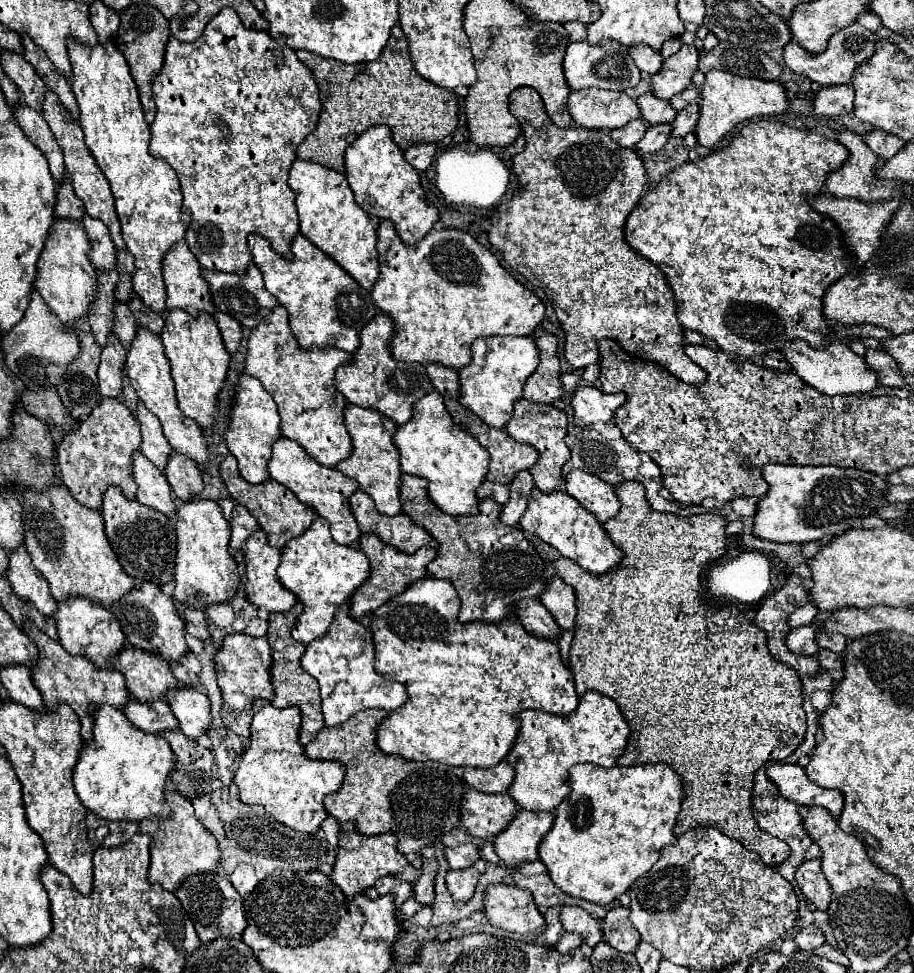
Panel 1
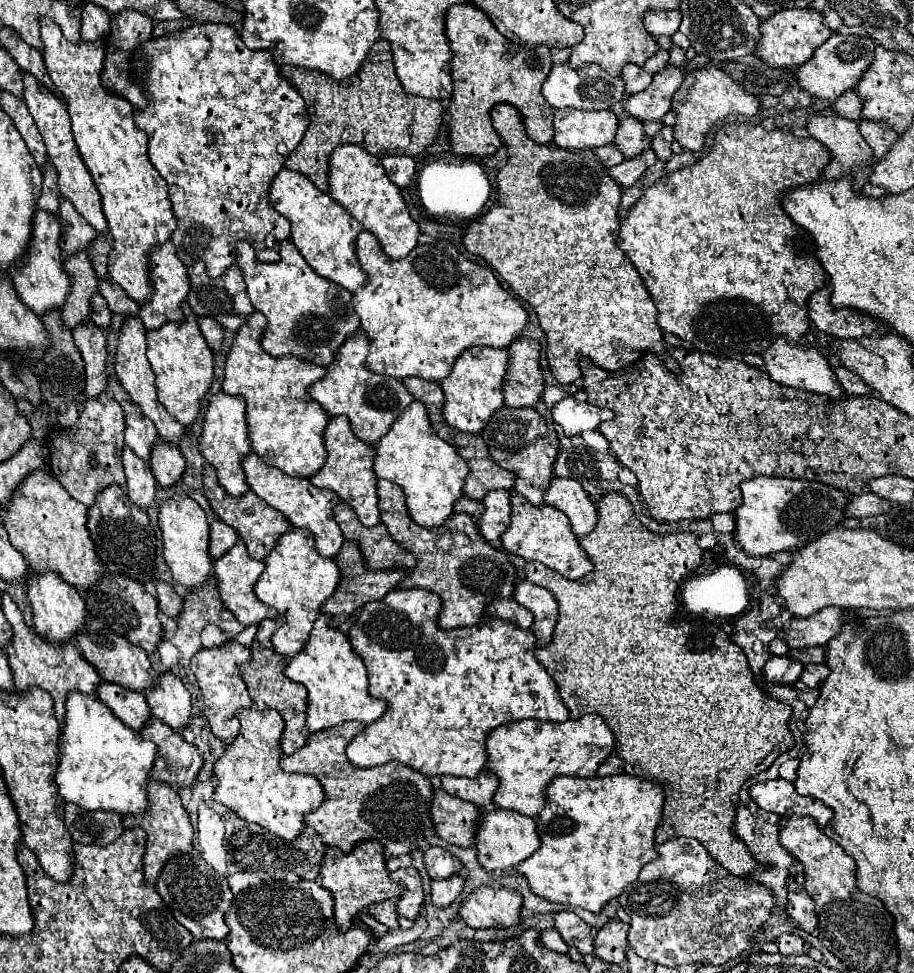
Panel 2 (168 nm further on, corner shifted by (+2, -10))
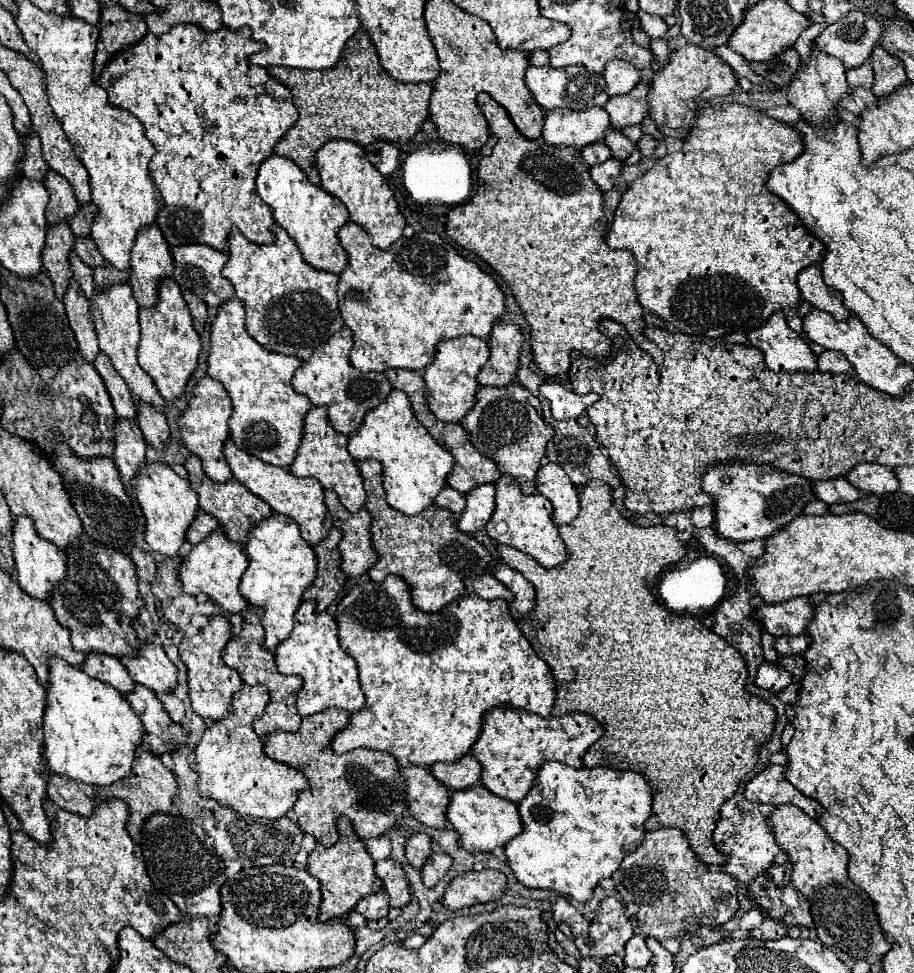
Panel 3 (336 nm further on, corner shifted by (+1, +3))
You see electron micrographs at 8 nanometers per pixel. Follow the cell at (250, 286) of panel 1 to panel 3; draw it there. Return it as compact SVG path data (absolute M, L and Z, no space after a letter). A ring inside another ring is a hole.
M189 244L171 248L171 256L173 256L173 280L179 284L181 290L195 292L209 308L217 308L219 304L223 304L223 300L229 300L229 296L235 294L231 284L227 284L227 280L223 280L221 276L223 264L227 262L227 252L219 252L203 244Z

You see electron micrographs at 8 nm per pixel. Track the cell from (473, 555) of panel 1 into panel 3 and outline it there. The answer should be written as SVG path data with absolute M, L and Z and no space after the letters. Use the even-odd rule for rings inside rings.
M357 460L357 468L363 478L367 492L365 508L371 514L371 542L377 554L377 562L369 568L369 578L383 582L385 576L401 576L409 590L411 602L423 612L439 612L445 604L455 600L463 590L461 574L483 574L489 570L491 554L475 538L459 532L451 512L429 506L419 516L403 516L401 512L391 512L383 500L383 480L379 480L379 462Z

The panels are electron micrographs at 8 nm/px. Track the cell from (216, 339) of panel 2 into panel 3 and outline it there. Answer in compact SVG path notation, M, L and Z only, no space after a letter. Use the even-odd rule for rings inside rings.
M183 292L183 298L185 298L185 302L187 302L187 308L189 308L189 312L191 312L191 316L193 316L193 328L197 330L197 332L203 332L203 328L205 328L205 318L207 318L207 306L203 304L203 300L199 300L193 292Z

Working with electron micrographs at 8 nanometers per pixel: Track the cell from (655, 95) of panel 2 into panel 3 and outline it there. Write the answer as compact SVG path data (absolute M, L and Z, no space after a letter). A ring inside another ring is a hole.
M639 82L629 94L613 96L603 106L609 114L609 128L619 130L625 126L635 126L647 118L647 82Z

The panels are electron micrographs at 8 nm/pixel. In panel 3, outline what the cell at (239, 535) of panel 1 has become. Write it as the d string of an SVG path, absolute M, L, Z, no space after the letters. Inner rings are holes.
M197 512L195 514L195 520L189 524L187 528L187 534L185 534L185 540L189 544L197 544L199 540L203 540L209 532L217 530L219 524L215 524L215 518L213 516L207 516L205 512Z

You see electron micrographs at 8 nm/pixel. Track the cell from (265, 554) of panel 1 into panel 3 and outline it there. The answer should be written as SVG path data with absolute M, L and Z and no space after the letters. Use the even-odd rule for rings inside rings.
M213 530L205 540L201 540L199 544L195 544L189 554L183 558L181 566L179 566L179 580L181 580L181 590L185 594L197 596L207 594L211 600L215 600L221 608L225 608L231 614L241 612L243 608L247 608L249 604L239 596L239 576L245 572L247 562L245 556L241 552L241 544L229 542L223 536L223 530Z

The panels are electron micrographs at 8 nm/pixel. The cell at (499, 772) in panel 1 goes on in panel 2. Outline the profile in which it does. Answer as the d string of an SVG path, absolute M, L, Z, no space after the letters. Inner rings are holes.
M482 771L474 779L454 777L454 775L444 775L442 777L442 787L450 795L456 795L460 799L468 799L468 801L472 801L480 807L492 805L492 797L494 797L494 791L498 789L498 785L500 785L498 777L490 771Z

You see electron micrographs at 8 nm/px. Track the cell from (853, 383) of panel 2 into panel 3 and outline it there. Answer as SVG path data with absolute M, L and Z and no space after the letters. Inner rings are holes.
M825 350L821 356L817 356L817 366L821 372L847 372L851 374L849 360L835 350Z

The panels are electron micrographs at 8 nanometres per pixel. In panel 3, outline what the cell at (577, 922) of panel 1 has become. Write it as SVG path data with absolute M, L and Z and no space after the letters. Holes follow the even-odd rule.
M559 896L559 898L551 904L551 912L553 912L553 920L555 920L557 924L565 922L565 924L571 928L573 936L581 936L581 934L587 932L587 928L589 928L589 922L583 918L583 914L581 914L577 908L573 908L573 906L569 904L569 900L565 900L563 896Z

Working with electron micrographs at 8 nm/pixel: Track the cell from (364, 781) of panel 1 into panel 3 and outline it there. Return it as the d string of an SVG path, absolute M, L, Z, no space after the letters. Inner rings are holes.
M323 710L301 720L297 732L271 732L263 738L263 750L275 762L289 764L301 770L309 780L309 788L297 794L293 812L297 824L305 834L311 834L325 848L339 840L335 828L337 816L347 816L353 824L355 834L365 840L373 836L383 836L397 824L397 816L407 816L407 806L403 800L405 784L399 776L399 766L389 752L377 752L369 748L351 750L347 754L335 754L331 750L331 738L349 722L349 712L345 710Z

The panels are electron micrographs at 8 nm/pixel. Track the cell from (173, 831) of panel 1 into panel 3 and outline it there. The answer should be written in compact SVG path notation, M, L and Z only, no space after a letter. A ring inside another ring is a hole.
M139 746L137 754L141 754L141 758L135 758L135 762L133 762L135 768L131 770L131 774L127 778L95 790L95 798L97 800L121 798L127 804L127 808L129 808L127 832L129 832L129 836L135 842L139 842L139 832L141 832L141 826L143 826L143 816L149 816L151 812L169 812L171 806L173 806L173 794L179 792L175 774L164 766L157 754L149 752L145 746ZM143 754L147 754L147 756L143 756Z

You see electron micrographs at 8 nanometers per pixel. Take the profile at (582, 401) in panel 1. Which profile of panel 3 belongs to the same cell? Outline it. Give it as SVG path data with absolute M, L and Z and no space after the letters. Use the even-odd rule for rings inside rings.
M545 382L539 386L541 396L545 396L551 404L551 412L555 420L565 420L565 418L579 418L585 414L585 408L595 404L599 400L597 394L575 394L567 390L561 384L555 382Z

